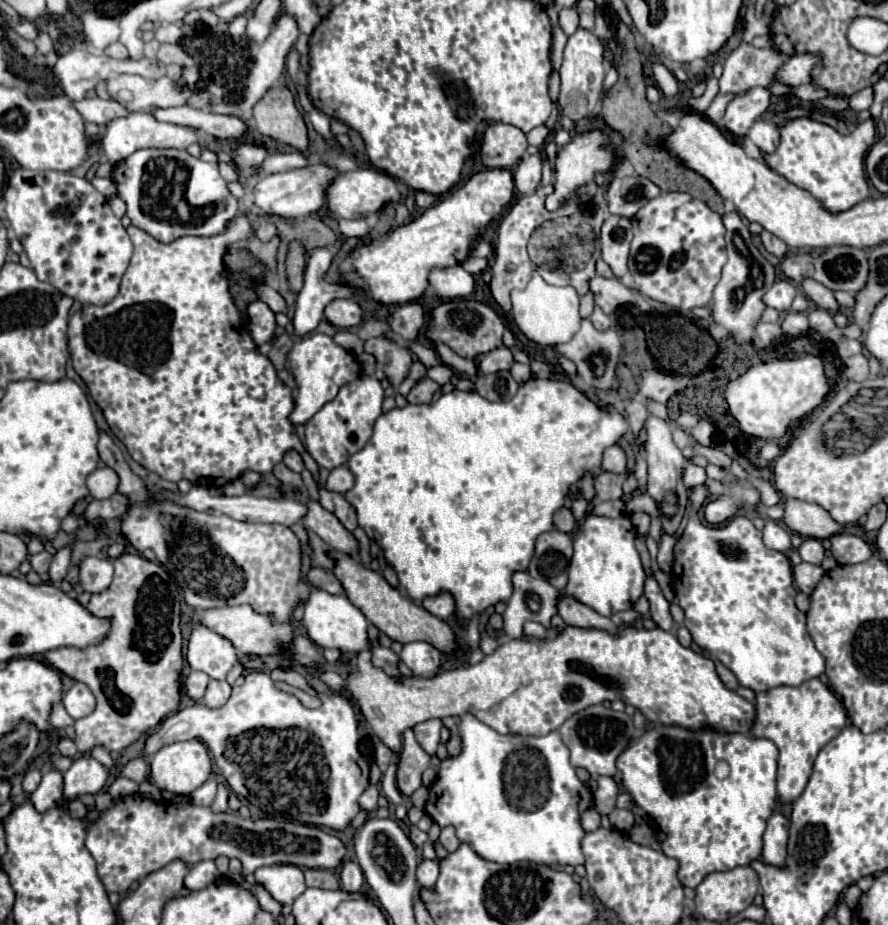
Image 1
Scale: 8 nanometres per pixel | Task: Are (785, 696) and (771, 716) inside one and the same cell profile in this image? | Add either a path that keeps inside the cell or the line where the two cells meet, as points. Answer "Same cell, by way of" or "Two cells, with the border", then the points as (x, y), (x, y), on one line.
Same cell, by way of (779, 708)

